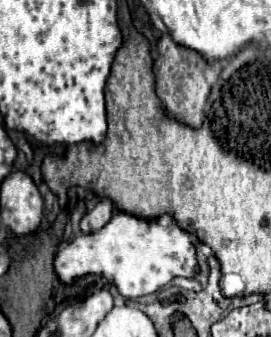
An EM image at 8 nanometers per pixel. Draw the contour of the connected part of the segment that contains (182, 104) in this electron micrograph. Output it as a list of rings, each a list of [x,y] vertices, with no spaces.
[[[166,34],[158,42],[158,58],[154,62],[156,92],[170,114],[174,114],[184,124],[198,128],[202,124],[202,112],[204,112],[204,104],[210,94],[210,88],[216,82],[216,78],[220,76],[220,72],[224,70],[224,66],[226,66],[224,60],[216,60],[210,64],[196,50],[176,44],[172,40],[172,36]]]

